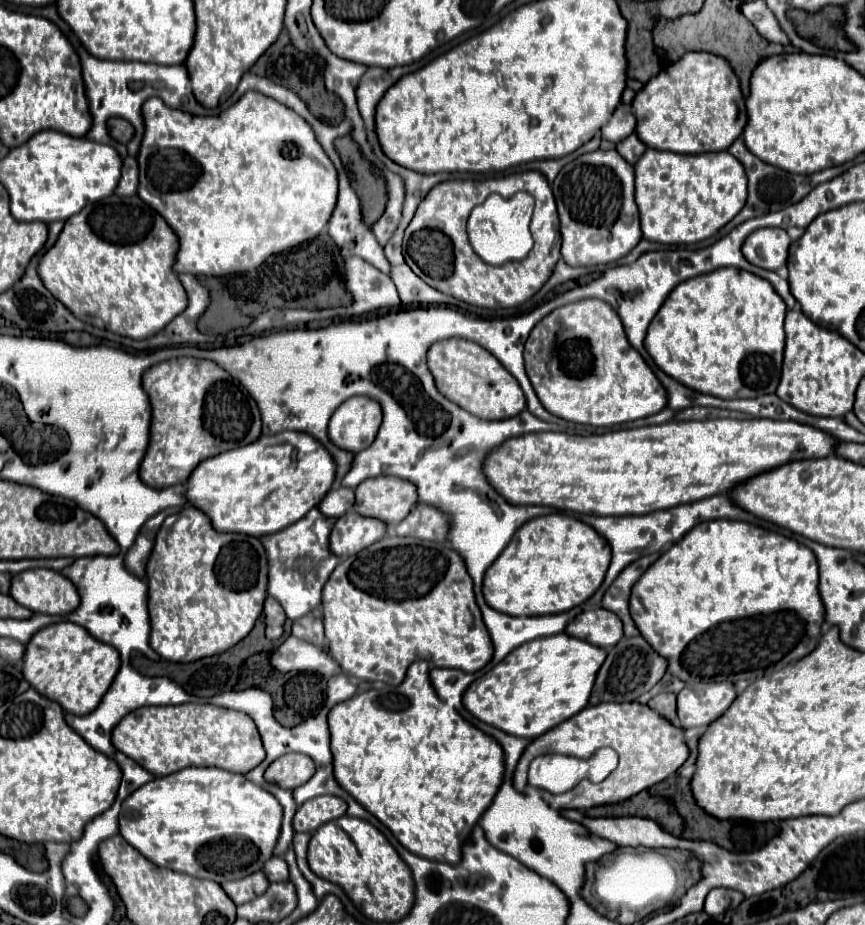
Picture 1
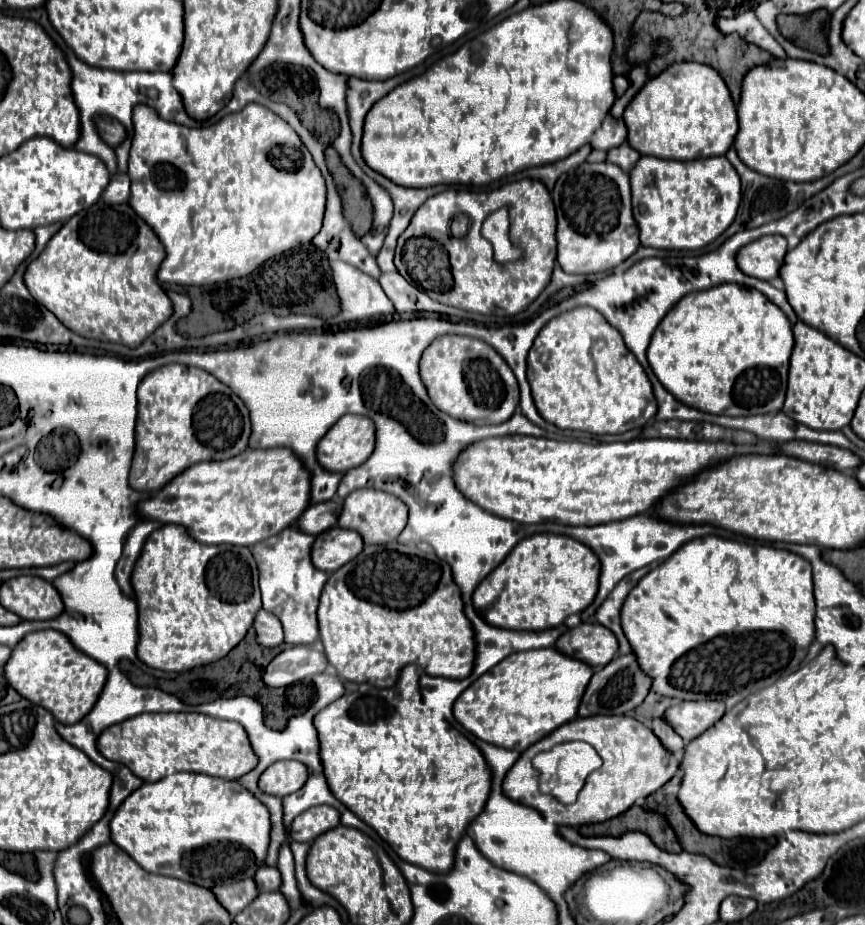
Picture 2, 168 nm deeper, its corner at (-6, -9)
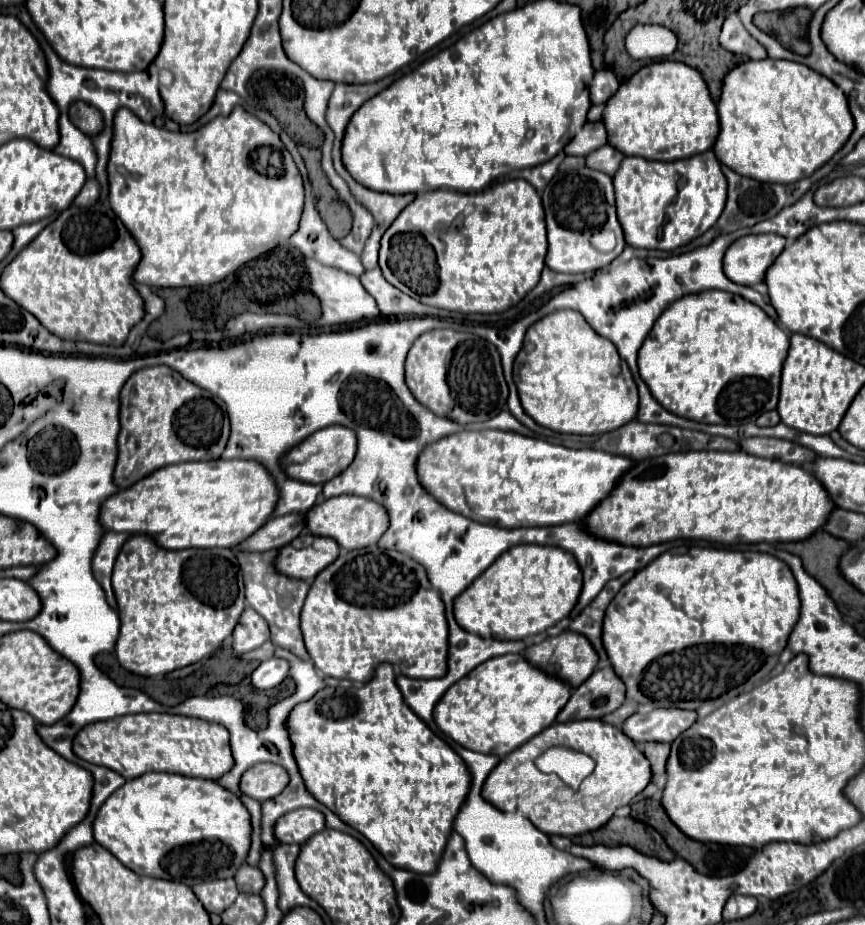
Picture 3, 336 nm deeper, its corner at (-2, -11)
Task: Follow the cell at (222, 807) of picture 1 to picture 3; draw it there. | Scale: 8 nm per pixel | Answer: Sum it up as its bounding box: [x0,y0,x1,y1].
[93,772,251,886]

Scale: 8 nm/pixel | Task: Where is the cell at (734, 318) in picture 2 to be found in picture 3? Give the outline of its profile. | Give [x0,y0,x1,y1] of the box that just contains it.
[637,290,789,426]

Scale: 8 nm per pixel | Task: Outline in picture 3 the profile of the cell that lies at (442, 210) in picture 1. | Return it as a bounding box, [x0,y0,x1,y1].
[383,178,547,314]

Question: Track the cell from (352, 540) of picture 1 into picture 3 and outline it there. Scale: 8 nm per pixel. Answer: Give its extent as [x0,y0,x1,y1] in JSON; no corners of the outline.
[273,532,339,580]

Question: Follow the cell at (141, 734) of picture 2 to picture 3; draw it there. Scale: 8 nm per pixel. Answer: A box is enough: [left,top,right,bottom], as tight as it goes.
[73,712,233,780]

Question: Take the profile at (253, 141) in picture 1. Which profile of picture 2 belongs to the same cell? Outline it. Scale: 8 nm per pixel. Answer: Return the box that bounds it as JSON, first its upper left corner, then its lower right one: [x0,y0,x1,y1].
[129,104,325,286]

